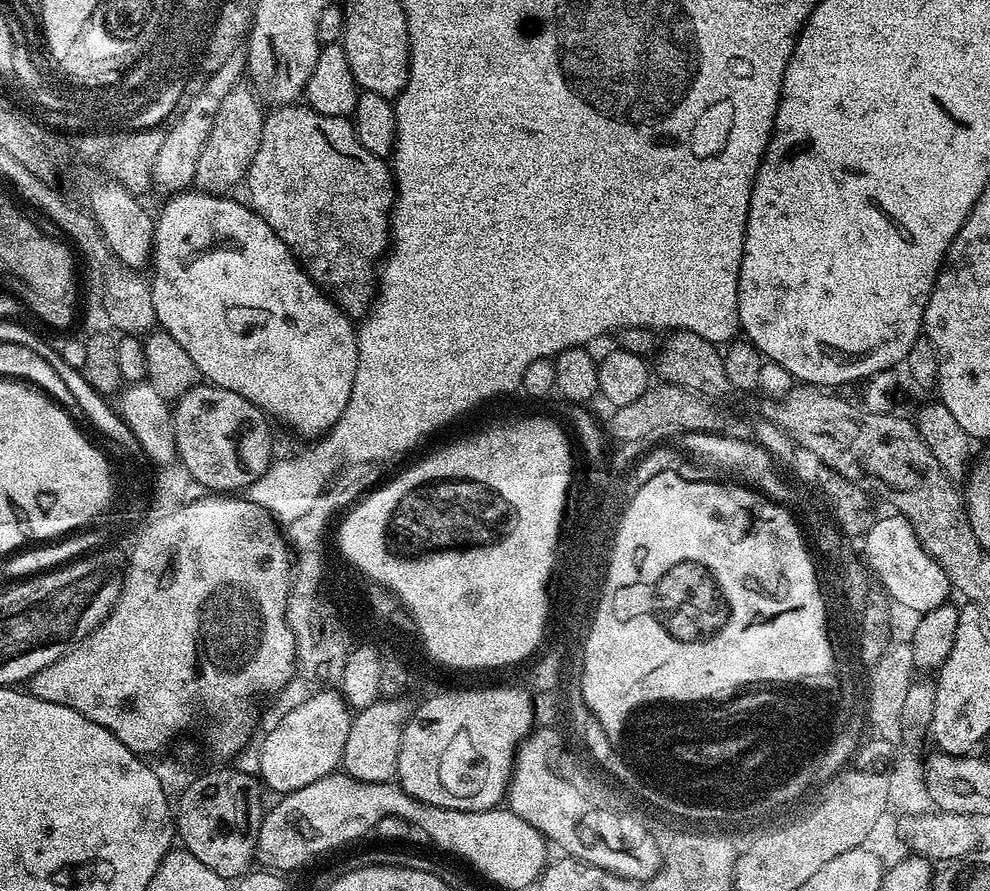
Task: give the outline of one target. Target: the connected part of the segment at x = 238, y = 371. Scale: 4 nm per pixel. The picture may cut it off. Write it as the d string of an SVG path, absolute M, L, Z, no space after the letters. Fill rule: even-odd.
M185 190L185 191L183 191L183 192L181 192L181 193L179 193L179 194L176 194L176 195L173 195L173 196L172 196L172 197L171 197L171 199L169 199L169 200L172 200L172 201L170 201L170 202L169 202L169 204L168 204L168 205L166 205L166 206L165 206L165 208L164 208L164 209L162 209L162 210L161 210L161 212L160 212L160 217L159 217L159 216L158 216L158 215L157 215L157 216L156 216L156 217L155 217L155 220L154 220L154 247L153 247L153 249L152 249L152 259L151 259L151 261L150 261L150 273L151 273L151 272L152 272L152 276L151 276L151 275L150 275L150 283L151 283L151 286L152 286L152 297L153 297L153 298L154 298L154 310L155 310L155 311L156 311L156 323L157 323L157 325L159 325L159 327L160 327L160 328L161 328L161 329L163 329L163 331L166 331L166 332L168 332L168 333L169 333L169 334L170 334L170 338L174 338L174 342L178 342L178 346L182 346L182 350L186 350L186 354L190 354L190 358L194 358L194 366L198 366L198 370L199 370L199 371L200 371L200 375L201 375L201 377L203 377L203 379L204 379L204 380L205 380L205 381L207 381L207 383L210 383L210 384L214 384L214 385L216 385L216 387L217 387L217 388L225 388L225 389L226 389L226 390L234 390L234 394L242 394L242 398L246 398L246 399L247 399L247 400L248 400L248 401L250 401L250 403L252 403L252 404L256 404L256 405L257 405L257 406L258 406L258 407L260 407L260 408L261 408L261 409L262 409L262 411L264 411L264 413L265 413L265 414L267 414L267 415L268 415L268 416L269 416L269 417L272 417L272 418L275 418L275 416L277 416L277 418L278 418L278 419L280 419L280 420L281 420L281 422L282 422L282 423L284 423L284 424L289 424L289 426L290 426L290 427L292 427L292 428L293 428L293 430L294 430L294 431L296 431L296 432L301 432L301 434L302 434L302 435L304 435L304 436L316 436L316 435L318 435L318 434L319 434L319 432L324 432L324 433L327 433L327 432L328 432L328 431L329 431L329 430L330 430L330 429L331 429L331 428L333 428L333 427L334 427L334 425L336 425L336 423L337 423L337 422L338 422L338 418L339 418L339 417L340 417L340 415L341 415L341 414L342 414L342 410L346 410L346 402L350 402L350 390L351 390L351 389L352 389L352 387L353 387L353 386L354 386L354 378L355 378L355 377L356 377L356 367L357 367L357 366L358 366L358 346L357 346L357 345L356 345L356 337L357 337L357 335L358 335L358 328L357 328L357 325L356 325L356 324L355 324L355 323L353 323L353 321L352 321L352 320L351 320L351 319L350 319L350 317L348 317L348 316L347 316L347 315L346 315L346 313L344 313L344 311L342 311L342 310L341 310L341 309L340 309L340 308L339 308L339 306L338 306L338 305L336 305L336 302L335 302L335 301L334 301L334 300L329 300L329 299L328 299L328 297L327 297L327 296L325 296L325 295L324 295L324 293L323 293L323 292L321 292L321 291L320 291L320 289L319 289L319 287L318 287L318 286L317 286L317 284L315 284L315 283L314 283L314 281L312 281L312 280L311 280L311 279L310 279L310 278L309 278L309 276L308 276L308 273L307 273L307 272L305 272L305 271L304 271L304 269L303 269L303 268L301 268L301 266L300 266L300 261L299 261L299 260L297 260L297 259L296 259L296 257L295 257L295 256L293 256L293 254L292 254L292 251L290 251L290 249L288 249L288 247L287 247L287 246L286 246L286 242L282 242L282 238L278 238L278 234L274 234L274 230L270 230L270 226L269 226L269 225L268 225L268 223L267 223L267 222L266 222L266 221L265 221L265 220L264 220L264 219L262 219L262 217L260 217L260 216L259 216L259 214L258 214L258 213L256 213L256 212L254 212L254 211L252 211L252 209L251 209L251 207L249 207L249 205L248 205L248 204L247 204L247 203L244 203L244 204L239 204L239 202L238 202L238 201L236 201L236 200L228 200L228 199L232 199L232 198L225 198L225 197L224 197L224 196L223 196L223 195L220 195L220 194L209 194L209 193L206 193L206 192L202 192L202 191L199 191L199 190Z

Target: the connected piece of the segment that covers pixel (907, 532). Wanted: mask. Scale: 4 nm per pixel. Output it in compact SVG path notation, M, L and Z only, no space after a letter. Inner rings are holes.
M904 516L898 522L884 521L878 524L868 542L868 554L876 572L881 576L879 587L883 589L893 605L901 609L923 614L938 606L949 603L950 585L946 570L934 562L934 558L924 549L922 542L914 534L910 522Z

